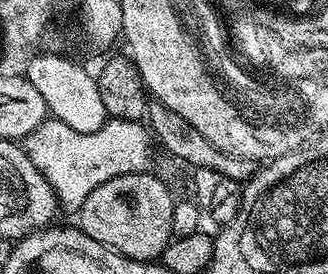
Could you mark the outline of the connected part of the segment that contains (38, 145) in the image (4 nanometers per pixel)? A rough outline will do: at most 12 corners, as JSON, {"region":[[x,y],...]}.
{"region":[[110,118],[57,120],[24,139],[58,201],[77,212],[100,184],[141,174],[152,135]]}

